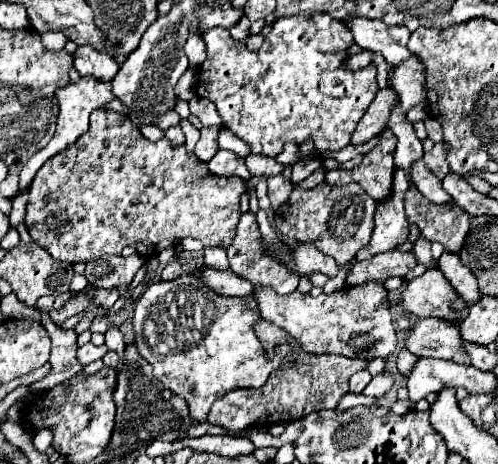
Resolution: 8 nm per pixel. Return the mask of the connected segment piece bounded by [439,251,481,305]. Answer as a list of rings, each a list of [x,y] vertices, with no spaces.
[[[443,251],[441,259],[439,259],[439,269],[467,303],[473,305],[481,297],[481,293],[475,285],[475,277],[471,277],[471,271],[459,261],[459,257],[455,253]]]

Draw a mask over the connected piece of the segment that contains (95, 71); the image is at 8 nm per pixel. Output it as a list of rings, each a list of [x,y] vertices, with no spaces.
[[[87,43],[77,47],[77,51],[73,53],[73,59],[75,59],[75,69],[79,71],[81,77],[93,75],[101,81],[111,81],[119,71],[119,65],[109,53],[101,53]]]

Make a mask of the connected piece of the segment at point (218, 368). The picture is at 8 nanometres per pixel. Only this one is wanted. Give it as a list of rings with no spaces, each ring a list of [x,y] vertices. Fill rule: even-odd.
[[[181,275],[173,281],[147,285],[147,291],[135,305],[135,343],[139,353],[153,365],[155,377],[187,401],[191,419],[205,423],[215,399],[233,389],[263,387],[289,351],[289,347],[283,345],[275,357],[267,361],[263,345],[253,333],[257,317],[259,309],[253,297],[225,299],[197,277]]]

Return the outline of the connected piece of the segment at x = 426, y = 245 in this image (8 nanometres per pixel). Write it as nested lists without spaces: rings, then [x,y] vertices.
[[[419,237],[419,239],[417,239],[417,243],[413,245],[413,253],[415,253],[415,257],[419,259],[419,263],[427,265],[429,269],[433,269],[433,267],[435,267],[435,263],[433,263],[433,259],[431,259],[431,243],[429,243],[427,239]]]

